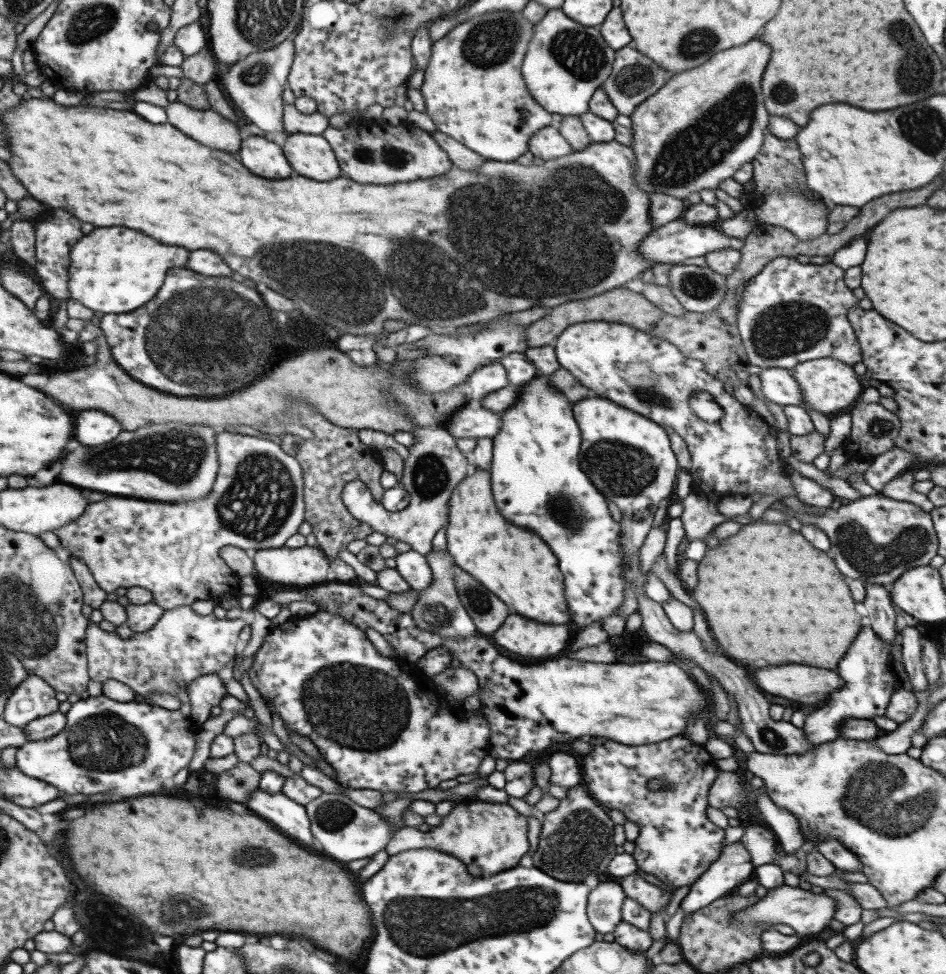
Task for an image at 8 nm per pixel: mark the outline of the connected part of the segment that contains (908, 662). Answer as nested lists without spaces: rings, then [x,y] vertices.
[[[915,626],[903,627],[900,630],[900,637],[902,638],[899,644],[902,666],[911,683],[912,692],[921,692],[928,685],[921,664],[922,640]]]

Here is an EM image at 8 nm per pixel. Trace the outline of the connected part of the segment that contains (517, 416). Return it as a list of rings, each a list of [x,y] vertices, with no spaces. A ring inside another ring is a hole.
[[[547,376],[533,377],[516,387],[514,404],[501,412],[500,429],[492,438],[491,466],[488,470],[490,487],[495,508],[499,508],[501,516],[511,520],[515,526],[535,532],[555,554],[563,574],[569,620],[577,626],[577,631],[598,622],[603,632],[615,637],[625,631],[625,613],[619,611],[624,598],[625,579],[621,573],[623,547],[619,546],[619,523],[609,515],[604,494],[587,480],[587,476],[583,476],[579,468],[579,442],[579,428],[565,396],[547,382]]]

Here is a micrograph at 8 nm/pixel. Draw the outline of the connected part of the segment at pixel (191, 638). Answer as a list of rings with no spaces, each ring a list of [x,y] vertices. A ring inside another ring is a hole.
[[[177,606],[163,611],[158,621],[149,630],[133,632],[130,638],[123,640],[119,638],[118,634],[105,632],[98,627],[98,623],[89,621],[84,640],[87,674],[90,680],[98,683],[105,682],[105,680],[116,680],[126,684],[133,692],[141,696],[147,696],[150,695],[150,692],[157,691],[175,695],[180,704],[189,703],[186,690],[192,680],[202,674],[217,674],[225,669],[230,669],[234,664],[233,658],[239,650],[237,634],[245,625],[245,620],[240,617],[221,620],[212,614],[199,616],[189,606]],[[117,660],[121,660],[127,666],[141,666],[141,668],[131,668],[129,672],[121,672],[121,668],[117,668]],[[149,676],[161,676],[161,678],[157,678],[159,682],[145,682],[145,678],[149,678]]]

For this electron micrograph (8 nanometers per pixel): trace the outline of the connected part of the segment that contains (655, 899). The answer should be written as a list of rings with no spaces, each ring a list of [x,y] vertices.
[[[633,873],[617,881],[627,897],[635,899],[652,915],[661,913],[665,917],[664,906],[669,902],[673,891],[661,891],[659,887],[645,881],[639,874]]]

